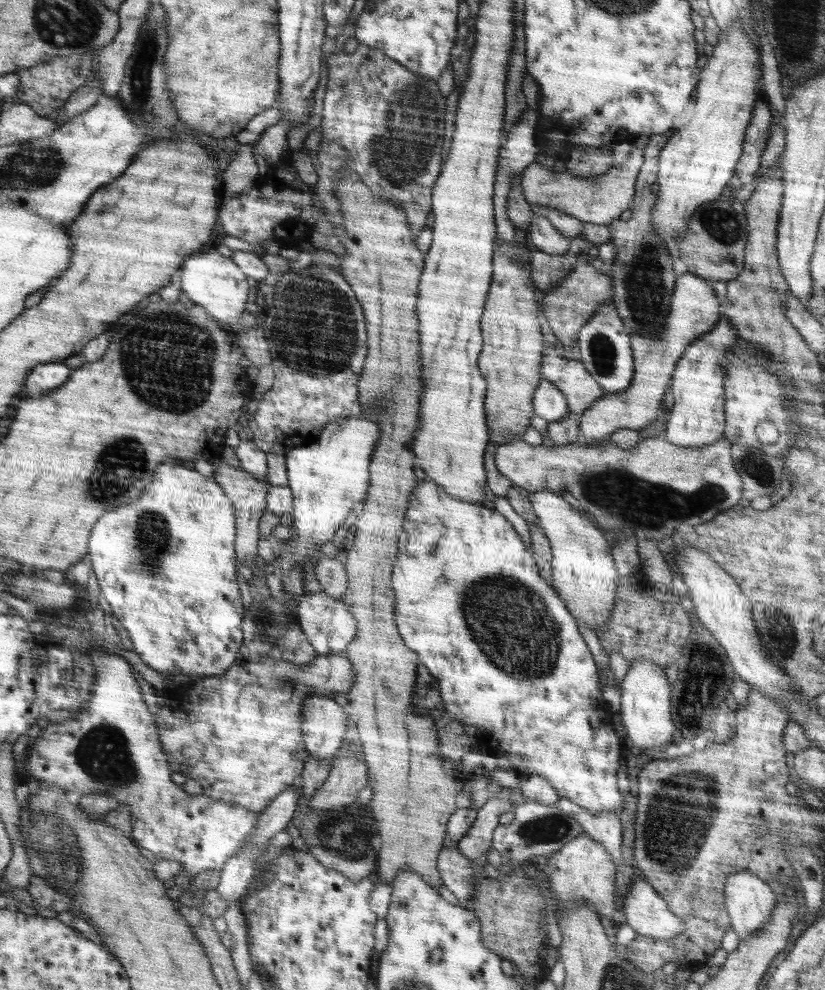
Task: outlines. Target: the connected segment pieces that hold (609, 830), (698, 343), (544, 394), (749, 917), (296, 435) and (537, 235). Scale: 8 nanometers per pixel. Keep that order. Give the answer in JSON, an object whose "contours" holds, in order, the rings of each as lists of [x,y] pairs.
{"contours":[[[[561,798],[557,803],[565,815],[575,818],[583,832],[589,834],[594,840],[601,842],[609,852],[614,866],[618,867],[623,861],[622,851],[622,825],[620,825],[620,814],[614,811],[602,811],[593,813],[585,808],[578,807],[566,798]]],[[[726,316],[710,332],[693,340],[676,363],[671,385],[675,403],[663,438],[681,447],[703,447],[712,444],[725,431],[724,376],[725,354],[736,342],[737,332]]],[[[543,379],[538,385],[537,391],[534,392],[533,404],[535,413],[548,423],[562,420],[571,414],[564,394],[548,380]]],[[[748,872],[728,875],[723,895],[731,927],[740,940],[755,935],[777,903],[770,886]]],[[[311,264],[308,268],[304,268],[304,270],[300,270],[299,272],[288,270],[288,272],[278,275],[278,285],[274,287],[273,291],[273,306],[270,308],[262,324],[263,332],[270,344],[270,349],[272,349],[272,366],[275,374],[275,383],[270,390],[264,393],[264,397],[262,397],[258,408],[249,415],[250,421],[247,424],[248,428],[252,430],[252,434],[254,434],[253,443],[263,451],[268,452],[270,449],[274,449],[278,450],[278,452],[283,452],[286,456],[287,452],[292,451],[298,444],[303,444],[304,446],[306,438],[312,434],[312,430],[296,430],[296,428],[318,428],[318,430],[322,430],[330,420],[340,418],[340,416],[350,416],[350,412],[355,412],[359,400],[358,376],[361,376],[362,364],[364,364],[367,355],[367,330],[362,308],[360,308],[360,304],[354,298],[352,286],[350,288],[348,286],[350,286],[348,281],[345,280],[340,272],[334,271],[334,269],[330,269],[330,267],[324,265]]],[[[534,214],[527,233],[534,250],[542,251],[548,255],[568,253],[571,240],[554,228],[547,218]]]]}

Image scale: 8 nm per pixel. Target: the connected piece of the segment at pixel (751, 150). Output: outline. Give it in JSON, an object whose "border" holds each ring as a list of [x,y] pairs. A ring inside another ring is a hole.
{"border":[[[762,100],[755,103],[749,127],[746,129],[743,151],[735,166],[735,176],[740,184],[750,184],[756,176],[762,160],[762,153],[769,141],[768,130],[772,122],[773,111]]]}

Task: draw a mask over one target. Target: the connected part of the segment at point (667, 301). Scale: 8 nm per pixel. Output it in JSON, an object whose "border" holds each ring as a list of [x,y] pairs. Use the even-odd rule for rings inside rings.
{"border":[[[670,132],[666,134],[655,134],[649,138],[648,145],[644,147],[644,162],[639,170],[637,181],[635,182],[635,195],[633,202],[630,204],[632,210],[631,219],[626,221],[612,221],[607,227],[611,234],[612,245],[616,246],[616,260],[612,266],[612,274],[610,276],[613,281],[613,304],[616,311],[622,319],[622,323],[626,326],[629,333],[641,334],[647,337],[654,338],[666,324],[666,318],[670,314],[671,298],[676,286],[676,276],[674,276],[672,258],[673,253],[666,248],[666,244],[660,240],[660,237],[655,234],[653,227],[653,208],[657,200],[657,194],[652,193],[651,186],[657,182],[658,161],[660,151],[670,138]]]}

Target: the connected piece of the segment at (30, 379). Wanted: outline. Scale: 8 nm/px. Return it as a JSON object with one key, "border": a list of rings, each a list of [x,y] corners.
{"border":[[[48,363],[32,368],[30,376],[26,376],[26,396],[42,396],[42,392],[50,392],[66,382],[70,376],[68,366]]]}

